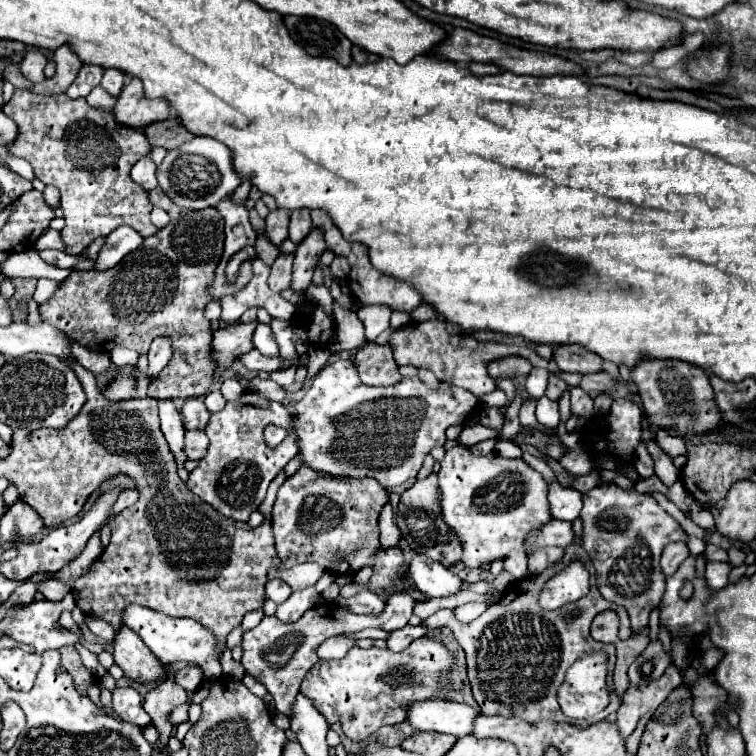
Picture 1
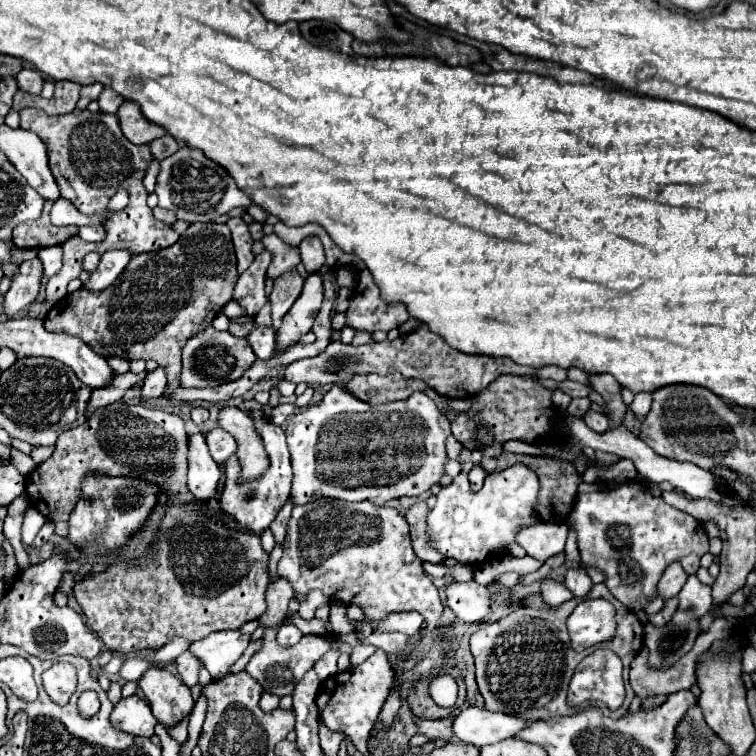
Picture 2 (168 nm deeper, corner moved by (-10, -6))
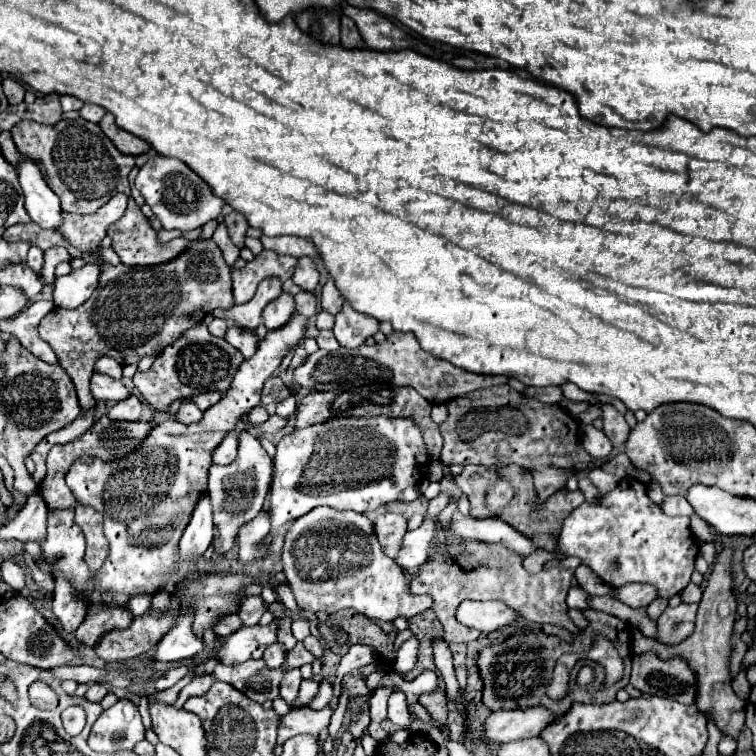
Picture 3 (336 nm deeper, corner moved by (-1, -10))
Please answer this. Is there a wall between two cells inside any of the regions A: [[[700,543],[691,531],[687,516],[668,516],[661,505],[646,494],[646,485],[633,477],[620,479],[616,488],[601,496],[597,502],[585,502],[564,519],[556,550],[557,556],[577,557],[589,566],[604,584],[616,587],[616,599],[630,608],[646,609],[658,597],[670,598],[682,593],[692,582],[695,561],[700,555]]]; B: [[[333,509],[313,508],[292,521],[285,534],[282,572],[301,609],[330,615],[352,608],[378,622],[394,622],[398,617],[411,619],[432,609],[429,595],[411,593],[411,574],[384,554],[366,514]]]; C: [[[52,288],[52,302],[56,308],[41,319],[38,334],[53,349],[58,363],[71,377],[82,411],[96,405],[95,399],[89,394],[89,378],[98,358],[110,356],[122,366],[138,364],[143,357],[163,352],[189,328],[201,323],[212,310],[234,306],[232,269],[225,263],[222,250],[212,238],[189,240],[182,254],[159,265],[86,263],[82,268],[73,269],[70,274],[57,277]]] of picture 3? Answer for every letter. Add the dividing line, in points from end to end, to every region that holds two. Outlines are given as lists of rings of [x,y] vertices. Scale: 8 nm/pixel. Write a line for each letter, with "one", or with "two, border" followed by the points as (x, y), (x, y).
A: two, border (616, 588), (633, 582), (645, 582), (655, 587), (658, 596)
B: one
C: two, border (100, 262), (98, 284), (86, 300), (74, 308), (56, 307)

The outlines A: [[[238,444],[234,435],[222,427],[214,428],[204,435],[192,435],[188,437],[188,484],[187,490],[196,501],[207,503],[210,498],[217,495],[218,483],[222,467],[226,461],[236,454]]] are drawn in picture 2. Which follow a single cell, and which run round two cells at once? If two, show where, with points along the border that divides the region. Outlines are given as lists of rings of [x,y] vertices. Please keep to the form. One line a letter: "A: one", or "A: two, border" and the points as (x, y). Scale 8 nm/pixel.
A: two, border (205, 436), (207, 449), (211, 457), (221, 467)

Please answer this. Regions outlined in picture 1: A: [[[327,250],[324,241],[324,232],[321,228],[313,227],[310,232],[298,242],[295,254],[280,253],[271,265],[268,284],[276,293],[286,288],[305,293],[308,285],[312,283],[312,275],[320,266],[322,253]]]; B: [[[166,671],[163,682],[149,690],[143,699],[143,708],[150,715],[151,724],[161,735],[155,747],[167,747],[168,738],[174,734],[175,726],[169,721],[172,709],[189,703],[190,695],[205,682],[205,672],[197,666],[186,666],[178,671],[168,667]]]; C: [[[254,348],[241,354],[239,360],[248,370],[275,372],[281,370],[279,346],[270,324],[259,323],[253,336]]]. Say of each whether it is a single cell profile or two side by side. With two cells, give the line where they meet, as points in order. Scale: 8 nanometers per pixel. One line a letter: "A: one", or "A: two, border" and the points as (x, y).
A: two, border (295, 254), (292, 261), (291, 286)
B: two, border (177, 671), (174, 676), (175, 681), (189, 696)
C: two, border (254, 348), (263, 355), (278, 357)

